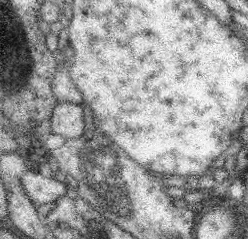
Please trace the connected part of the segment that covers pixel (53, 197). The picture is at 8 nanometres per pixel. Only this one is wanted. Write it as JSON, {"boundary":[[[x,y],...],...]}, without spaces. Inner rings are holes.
{"boundary":[[[28,170],[21,176],[24,189],[35,204],[54,203],[69,194],[68,184],[62,176],[42,177],[39,172]]]}

